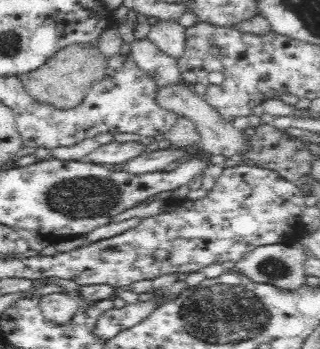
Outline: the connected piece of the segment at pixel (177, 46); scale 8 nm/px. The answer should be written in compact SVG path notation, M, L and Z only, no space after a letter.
M152 21L146 27L148 32L147 39L167 56L178 59L185 48L185 28L179 23L170 21Z

